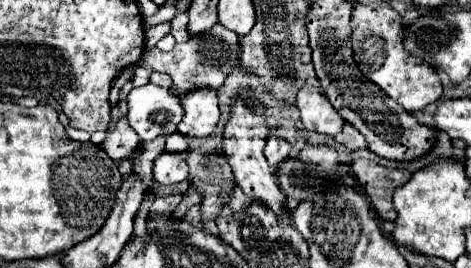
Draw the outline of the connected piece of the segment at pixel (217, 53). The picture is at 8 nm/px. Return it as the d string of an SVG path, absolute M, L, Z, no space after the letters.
M213 25L211 31L199 35L199 37L191 37L185 43L177 43L171 51L163 53L157 47L151 47L145 51L143 55L143 63L137 68L133 85L140 87L148 83L149 77L153 71L157 73L167 73L173 79L173 87L177 89L177 93L189 93L193 89L219 89L227 75L233 71L233 67L237 65L241 55L239 49L239 35L235 35L233 31L225 29L223 25Z

